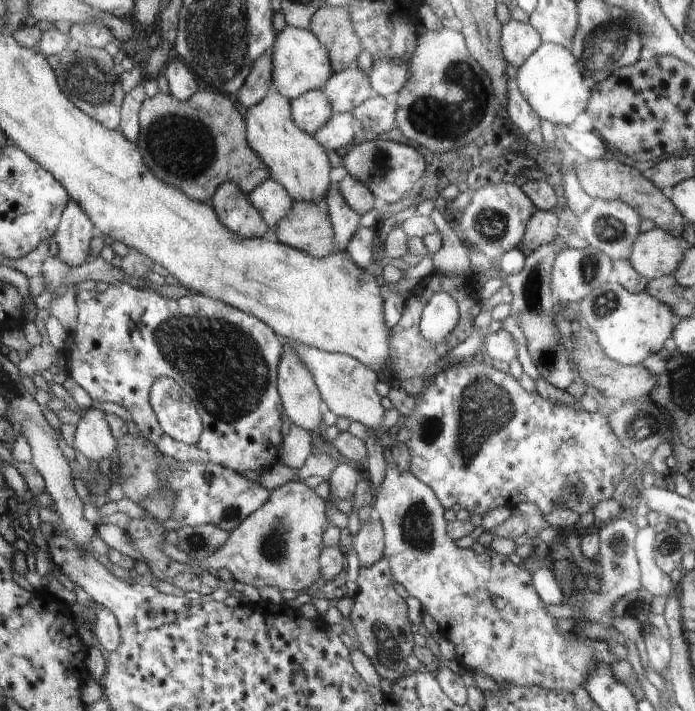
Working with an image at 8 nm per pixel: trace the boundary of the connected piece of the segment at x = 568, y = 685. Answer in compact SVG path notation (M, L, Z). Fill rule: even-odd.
M391 448L383 451L386 458L386 474L375 492L374 515L382 522L384 534L384 558L390 566L394 581L408 592L408 596L420 602L424 612L438 624L439 634L455 644L454 665L459 670L484 672L496 684L509 686L542 686L544 690L572 692L582 686L593 664L611 665L618 659L607 647L607 642L573 644L568 635L558 634L557 620L548 616L544 601L532 585L532 575L522 564L515 564L505 555L488 549L482 554L472 549L462 549L449 535L446 536L445 507L430 486L416 478L410 471L402 472L392 462Z

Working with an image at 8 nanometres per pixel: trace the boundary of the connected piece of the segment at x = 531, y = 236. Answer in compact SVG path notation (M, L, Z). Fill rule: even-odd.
M538 212L538 214L534 214L534 222L530 220L530 228L527 228L525 232L524 240L526 242L522 240L520 248L525 255L528 255L536 248L540 248L544 244L552 244L559 238L559 222L552 212Z

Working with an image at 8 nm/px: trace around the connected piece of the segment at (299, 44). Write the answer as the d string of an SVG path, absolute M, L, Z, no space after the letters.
M286 25L278 34L278 40L274 42L270 53L272 54L272 87L280 94L285 95L289 100L300 98L302 94L309 93L310 90L322 91L326 86L326 82L333 76L333 64L329 51L326 50L325 44L310 29L301 29Z

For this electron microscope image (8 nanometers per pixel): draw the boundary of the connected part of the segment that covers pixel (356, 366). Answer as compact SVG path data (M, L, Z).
M288 339L283 341L284 345L294 347L294 352L301 356L302 362L313 372L313 378L321 392L321 398L325 399L330 412L340 418L341 424L345 425L351 421L356 421L370 430L378 430L379 438L384 438L383 436L387 431L382 430L380 432L380 426L385 421L386 411L380 403L381 396L378 396L376 392L376 382L380 378L376 371L347 354L331 353L317 347L308 348L298 341Z

